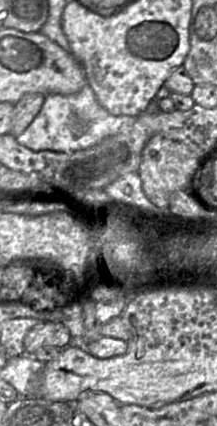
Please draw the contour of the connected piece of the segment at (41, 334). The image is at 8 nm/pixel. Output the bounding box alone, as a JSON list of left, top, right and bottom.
[23,322,71,355]

